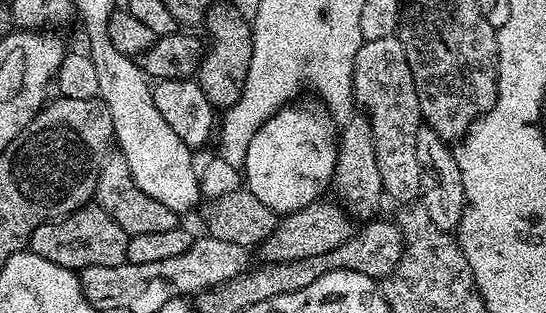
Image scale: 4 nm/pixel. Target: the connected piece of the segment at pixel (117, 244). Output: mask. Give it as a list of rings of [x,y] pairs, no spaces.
[[[89,203],[59,221],[39,225],[30,235],[27,248],[42,259],[50,259],[50,263],[58,263],[58,267],[73,271],[86,267],[118,267],[128,260],[126,247],[129,236],[126,230],[118,227],[118,223],[114,223],[112,216],[101,205]]]

